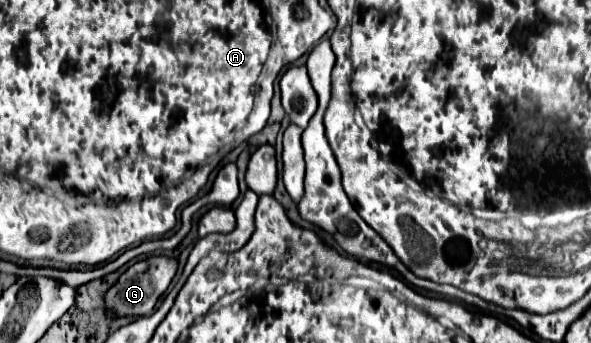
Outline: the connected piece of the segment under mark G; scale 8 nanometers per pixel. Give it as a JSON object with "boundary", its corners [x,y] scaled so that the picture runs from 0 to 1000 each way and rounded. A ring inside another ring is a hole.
{"boundary":[[[250,749],[250,755],[230,761],[227,773],[220,773],[176,860],[176,918],[179,918],[179,930],[254,918],[264,895],[264,878],[284,843],[291,808],[298,802],[298,784],[301,784],[298,755],[281,755],[281,749]]]}

